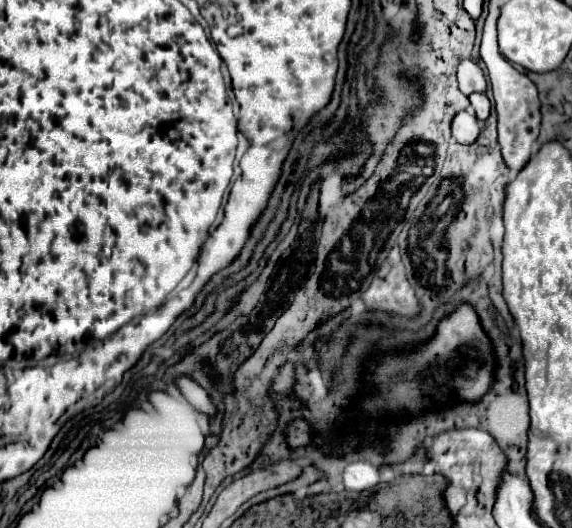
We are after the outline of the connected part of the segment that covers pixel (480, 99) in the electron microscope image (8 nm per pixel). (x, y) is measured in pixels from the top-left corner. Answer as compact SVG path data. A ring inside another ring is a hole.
M473 93L473 95L469 95L469 103L471 103L471 107L473 107L473 111L475 111L475 117L479 119L479 121L485 121L487 117L489 117L489 99L483 95L483 93Z

